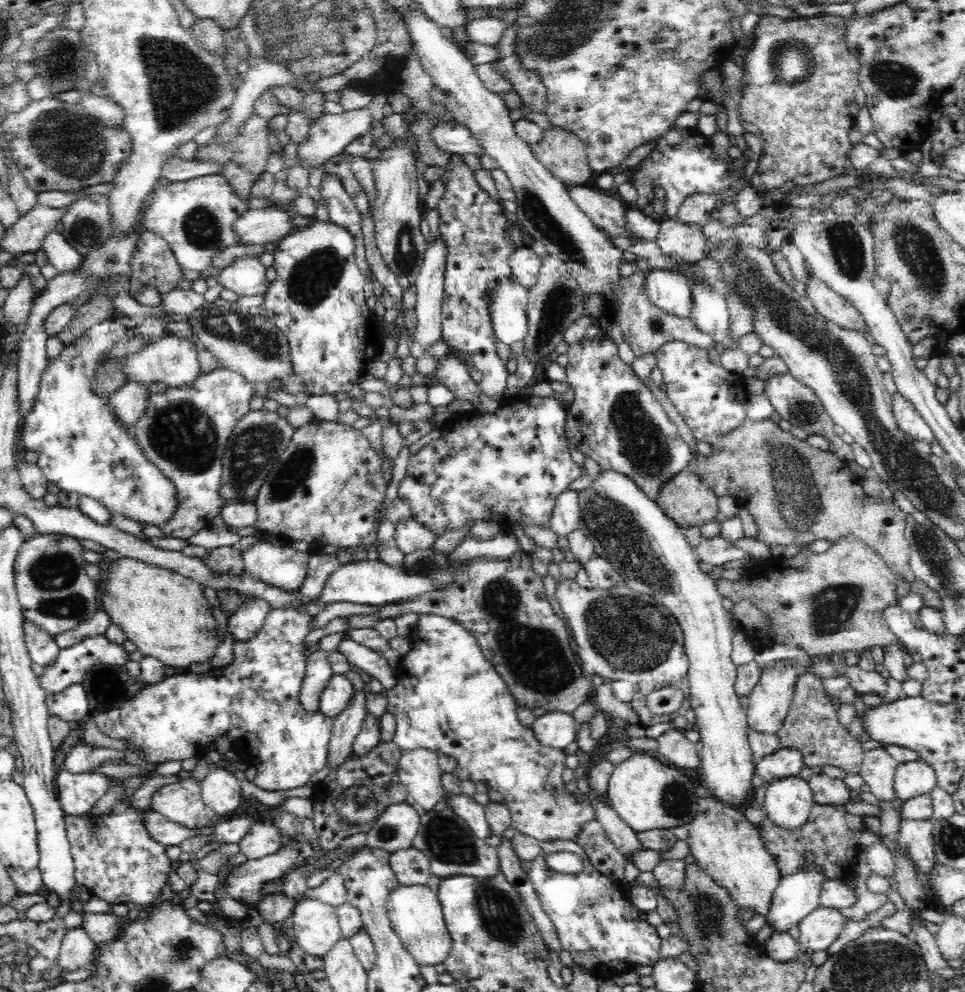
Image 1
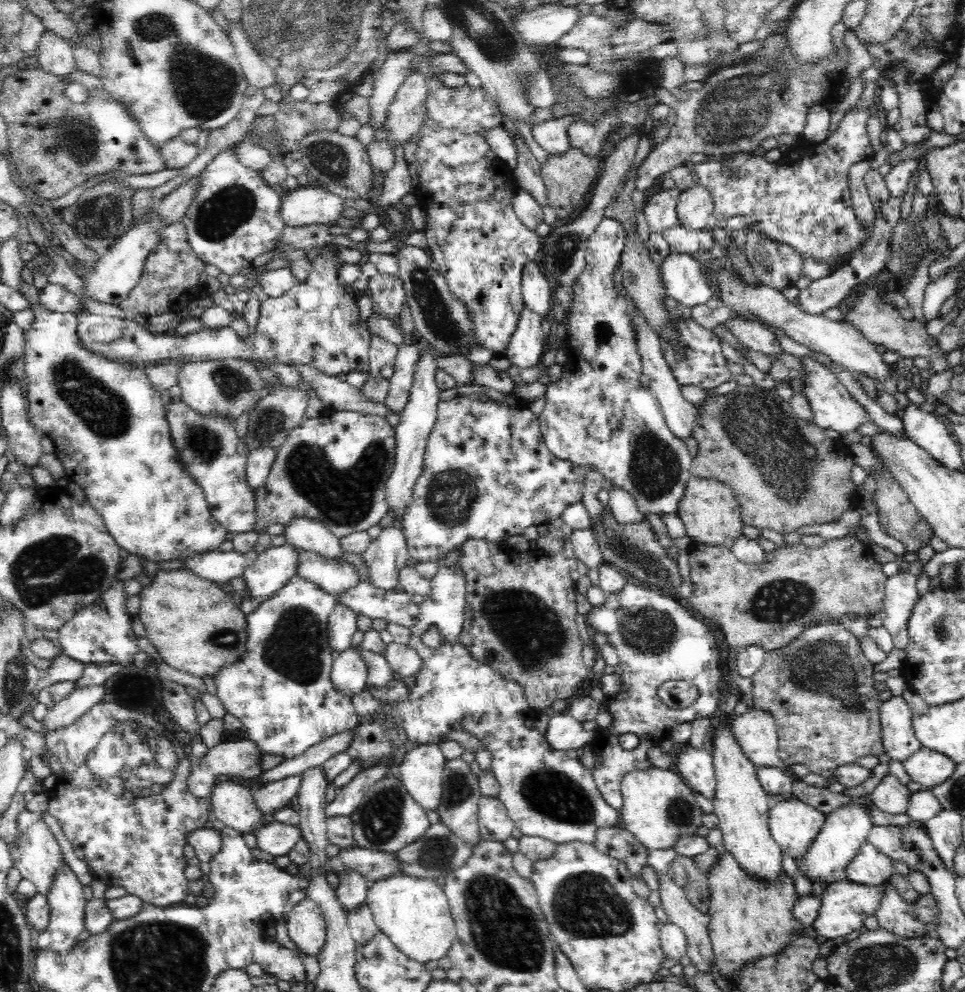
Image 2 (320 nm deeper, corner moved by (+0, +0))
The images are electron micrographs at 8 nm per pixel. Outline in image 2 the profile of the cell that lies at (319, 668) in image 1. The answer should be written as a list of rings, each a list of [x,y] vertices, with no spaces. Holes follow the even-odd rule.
[[[336,602],[334,605],[329,616],[327,631],[328,644],[335,658],[340,652],[344,652],[346,648],[353,646],[353,634],[358,631],[358,626],[356,625],[357,615],[342,603]]]

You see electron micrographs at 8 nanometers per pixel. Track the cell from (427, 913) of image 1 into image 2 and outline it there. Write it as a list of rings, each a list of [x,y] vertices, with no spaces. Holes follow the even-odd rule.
[[[404,874],[378,880],[370,886],[366,907],[379,931],[386,934],[399,951],[422,964],[447,956],[457,931],[443,886],[432,878],[413,878]]]

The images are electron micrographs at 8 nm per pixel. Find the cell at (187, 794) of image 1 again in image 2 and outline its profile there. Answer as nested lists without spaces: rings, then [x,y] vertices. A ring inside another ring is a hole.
[[[242,727],[237,733],[239,736],[236,740],[230,741],[226,737],[224,742],[217,744],[211,748],[199,761],[198,765],[192,765],[190,776],[186,778],[186,788],[190,794],[205,798],[211,795],[211,790],[215,786],[215,778],[219,774],[225,776],[238,776],[245,779],[257,777],[261,772],[258,760],[260,750],[255,746],[254,742],[250,742],[250,737],[246,736],[246,727]]]

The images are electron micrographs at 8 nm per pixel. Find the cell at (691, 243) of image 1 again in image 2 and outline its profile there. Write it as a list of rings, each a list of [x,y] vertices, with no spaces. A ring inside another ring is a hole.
[[[696,182],[687,191],[681,191],[678,199],[677,213],[680,227],[712,231],[720,224],[715,215],[714,199],[706,191],[706,187]]]

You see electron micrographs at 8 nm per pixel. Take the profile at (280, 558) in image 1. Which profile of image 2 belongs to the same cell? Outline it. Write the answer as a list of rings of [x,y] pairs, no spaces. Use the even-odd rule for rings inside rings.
[[[301,548],[295,552],[297,552],[295,574],[298,578],[314,583],[319,590],[336,595],[359,583],[358,570],[350,562],[333,562],[322,558],[318,553]]]

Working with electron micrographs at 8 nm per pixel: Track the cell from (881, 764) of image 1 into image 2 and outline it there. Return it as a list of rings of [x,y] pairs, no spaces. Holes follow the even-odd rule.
[[[888,773],[872,791],[870,797],[876,808],[882,812],[902,814],[908,810],[912,793],[896,776]]]

